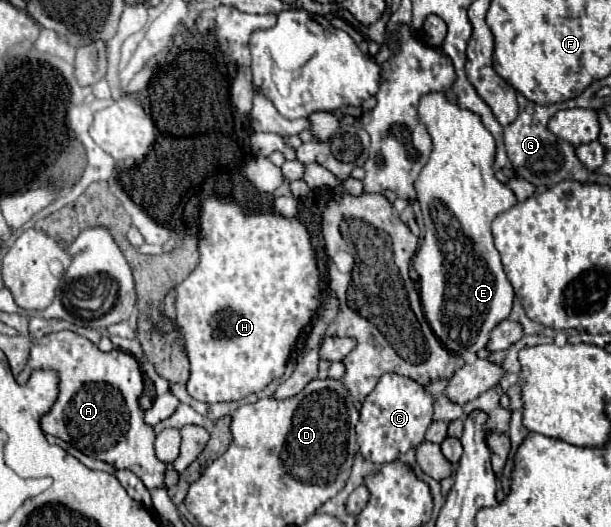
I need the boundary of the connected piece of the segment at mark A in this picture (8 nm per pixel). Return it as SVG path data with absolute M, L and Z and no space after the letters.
M60 331L32 341L28 363L16 377L17 383L26 384L36 369L54 369L62 377L60 397L42 419L42 431L60 437L88 457L132 471L148 489L164 487L166 465L154 455L156 433L144 423L144 411L138 403L144 389L142 371L130 353L120 349L102 353L92 341L72 331Z

